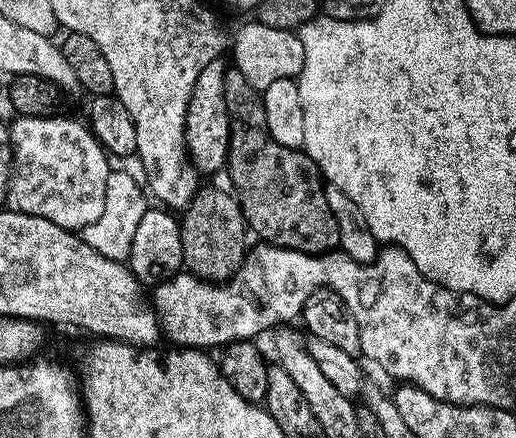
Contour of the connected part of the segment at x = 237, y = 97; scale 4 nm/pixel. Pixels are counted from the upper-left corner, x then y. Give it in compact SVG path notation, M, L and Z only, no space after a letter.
M233 68L227 69L224 76L224 108L230 125L230 143L224 170L225 173L230 173L230 182L234 185L232 194L238 199L247 227L253 233L255 230L262 237L263 243L272 246L283 246L305 254L329 254L337 251L340 228L336 224L332 208L328 208L327 183L315 162L309 160L294 162L298 156L300 158L299 151L284 144L276 144L276 140L272 140L272 132L268 132L268 120L264 116L262 91L248 84L244 72Z

